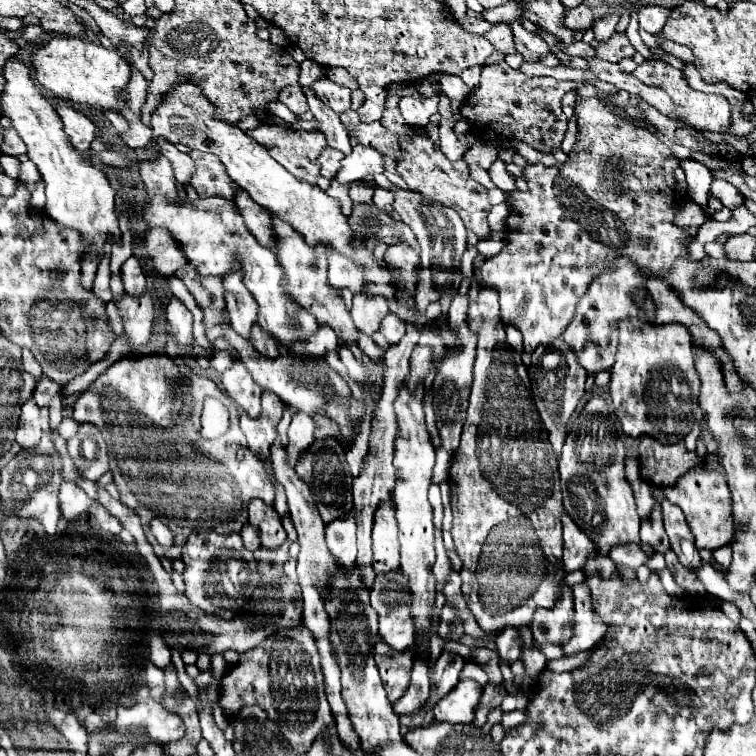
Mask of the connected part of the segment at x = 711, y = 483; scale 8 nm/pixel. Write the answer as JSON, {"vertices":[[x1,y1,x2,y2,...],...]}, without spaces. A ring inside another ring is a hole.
{"vertices":[[696,466,689,470,688,474,678,478,678,482,674,486,666,486,662,490,664,490,666,500,670,500,678,508,682,508,686,522,696,538,698,550,712,552,712,550,732,544,734,534,736,534,736,526,732,520,732,498,730,498,726,482,718,478,718,470,708,468,708,466]]}

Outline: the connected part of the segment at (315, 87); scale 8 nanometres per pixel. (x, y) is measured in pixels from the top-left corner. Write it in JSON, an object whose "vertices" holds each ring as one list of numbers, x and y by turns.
{"vertices":[[322,76,320,80,316,80,310,88,336,114,342,114,342,112,346,112,350,108,350,90,344,88,344,86,338,86,328,76]]}

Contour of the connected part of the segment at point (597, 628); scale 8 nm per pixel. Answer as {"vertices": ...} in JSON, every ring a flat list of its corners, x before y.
{"vertices":[[584,594,584,598,576,596,574,614,578,622,572,620,572,638,566,644,560,644,564,656,574,656,582,650,592,650,606,634,606,626,600,622,600,616,592,610,590,594]]}

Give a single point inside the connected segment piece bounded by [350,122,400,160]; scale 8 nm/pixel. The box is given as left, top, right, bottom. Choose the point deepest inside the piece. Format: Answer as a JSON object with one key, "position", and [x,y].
{"position":[374,135]}

